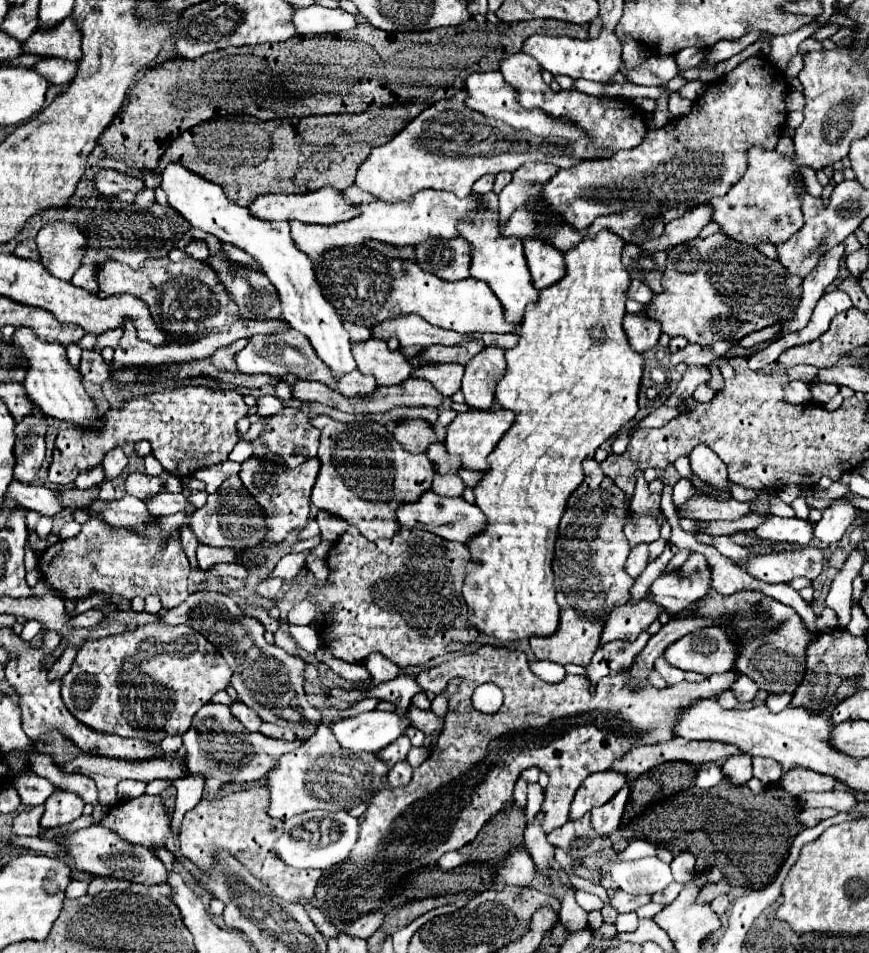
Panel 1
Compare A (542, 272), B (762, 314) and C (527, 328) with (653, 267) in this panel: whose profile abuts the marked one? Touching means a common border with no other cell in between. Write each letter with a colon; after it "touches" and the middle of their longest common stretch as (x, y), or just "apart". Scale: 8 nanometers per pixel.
A: apart
B: touches (662, 274)
C: touches (623, 264)

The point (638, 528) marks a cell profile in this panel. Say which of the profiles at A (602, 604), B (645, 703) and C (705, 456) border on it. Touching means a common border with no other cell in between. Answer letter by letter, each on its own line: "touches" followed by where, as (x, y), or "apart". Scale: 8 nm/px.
A: touches (625, 534)
B: apart
C: apart

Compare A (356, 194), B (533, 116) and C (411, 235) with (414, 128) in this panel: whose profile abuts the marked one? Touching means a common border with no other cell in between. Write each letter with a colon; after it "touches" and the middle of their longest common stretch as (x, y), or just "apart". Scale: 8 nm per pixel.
A: touches (365, 190)
B: touches (527, 109)
C: touches (423, 190)

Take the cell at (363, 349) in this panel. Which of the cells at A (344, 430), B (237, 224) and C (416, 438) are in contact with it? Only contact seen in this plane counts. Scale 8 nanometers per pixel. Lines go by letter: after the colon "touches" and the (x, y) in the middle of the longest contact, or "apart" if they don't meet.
A: apart
B: touches (353, 356)
C: apart

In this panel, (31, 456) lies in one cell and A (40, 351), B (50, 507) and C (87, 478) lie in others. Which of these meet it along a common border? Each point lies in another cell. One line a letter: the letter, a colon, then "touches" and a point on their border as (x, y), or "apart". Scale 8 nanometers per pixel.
A: touches (41, 412)
B: touches (20, 481)
C: apart

